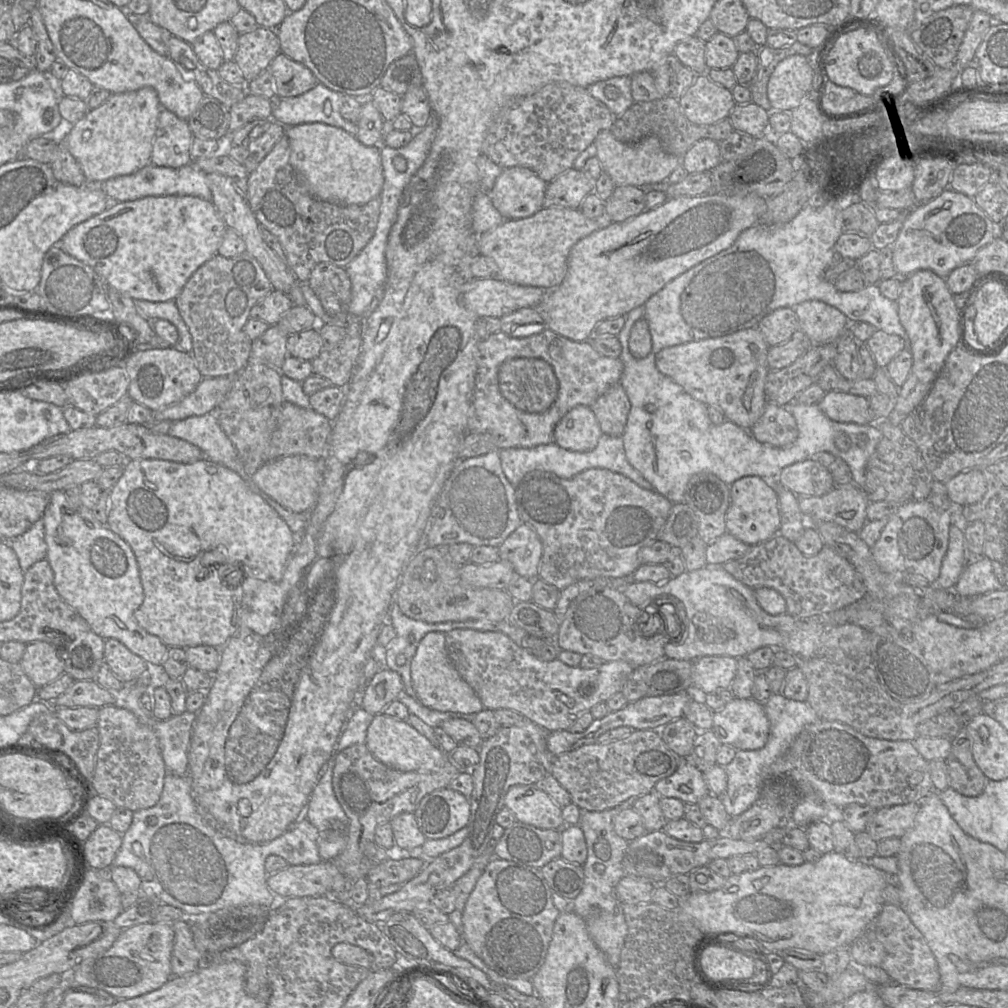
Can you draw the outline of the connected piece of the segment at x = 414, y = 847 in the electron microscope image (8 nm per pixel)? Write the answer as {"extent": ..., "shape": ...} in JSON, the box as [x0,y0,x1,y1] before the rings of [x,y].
{"extent":[390,812,426,854],"shape":[[[414,812],[398,814],[390,821],[390,825],[398,853],[415,854],[426,841]]]}

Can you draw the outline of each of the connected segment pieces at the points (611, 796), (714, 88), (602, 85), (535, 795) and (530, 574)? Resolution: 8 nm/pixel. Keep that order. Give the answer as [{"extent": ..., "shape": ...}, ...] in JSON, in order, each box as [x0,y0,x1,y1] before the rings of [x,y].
[{"extent":[552,730,684,811],"shape":[[[635,730],[622,739],[607,744],[588,744],[554,759],[552,775],[567,790],[571,801],[580,809],[604,811],[612,809],[631,797],[654,792],[658,781],[672,775],[684,758],[670,750],[660,736],[660,730]]]},{"extent":[678,74,736,125],"shape":[[[698,74],[678,102],[687,119],[696,125],[712,125],[729,118],[736,106],[732,90],[713,82],[707,74]]]},{"extent":[588,76,635,117],"shape":[[[615,76],[598,81],[589,87],[588,92],[604,103],[617,117],[621,116],[635,102],[631,94],[631,77]]]},{"extent":[505,785,565,832],"shape":[[[535,785],[512,786],[505,796],[505,806],[524,824],[560,832],[565,825],[562,808]]]},{"extent":[498,523,542,580],"shape":[[[522,523],[498,547],[499,560],[509,561],[516,573],[530,580],[539,574],[542,543],[535,530]]]}]

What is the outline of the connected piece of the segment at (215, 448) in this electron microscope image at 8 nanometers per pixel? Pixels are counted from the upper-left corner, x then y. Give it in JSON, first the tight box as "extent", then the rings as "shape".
{"extent":[168,413,262,495],"shape":[[[207,413],[174,421],[168,435],[197,446],[206,459],[233,470],[246,482],[253,493],[262,495],[262,490],[253,482],[252,476],[244,470],[235,447],[214,415]]]}

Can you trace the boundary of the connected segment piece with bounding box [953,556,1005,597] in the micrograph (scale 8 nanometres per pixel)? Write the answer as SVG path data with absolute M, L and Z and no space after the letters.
M981 556L979 561L963 570L953 591L961 597L974 597L1004 588L993 572L991 560Z

